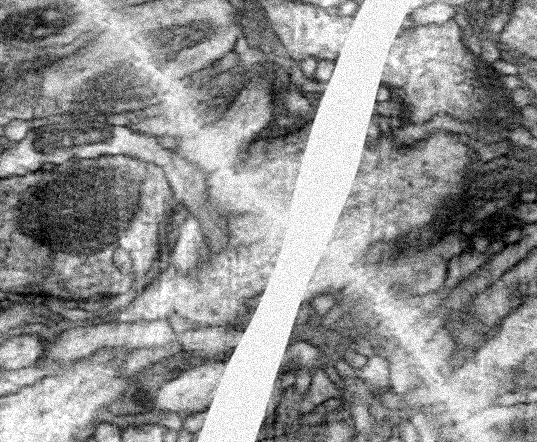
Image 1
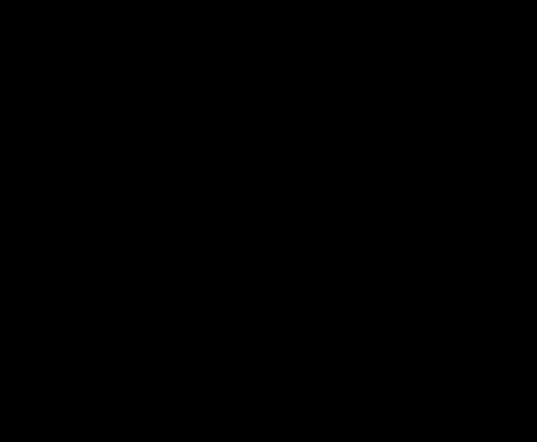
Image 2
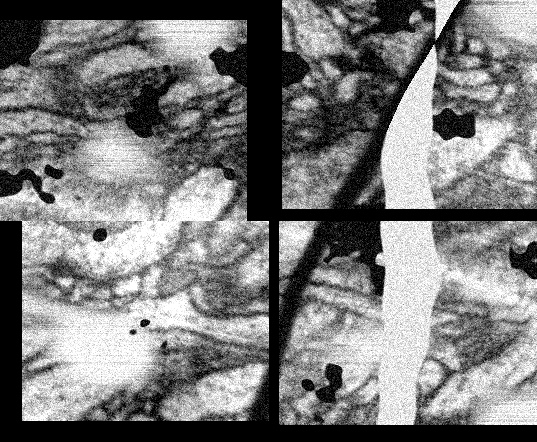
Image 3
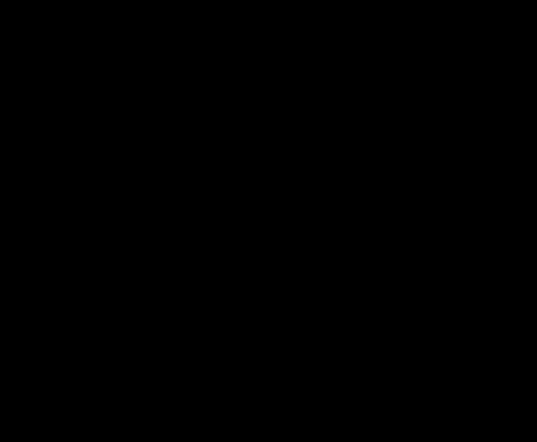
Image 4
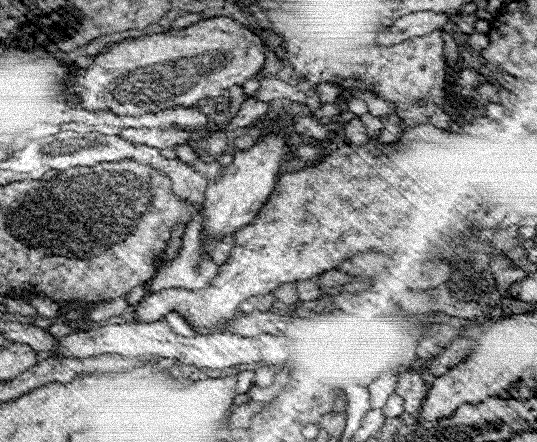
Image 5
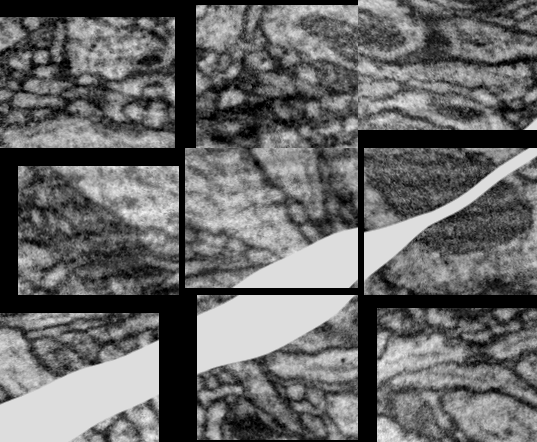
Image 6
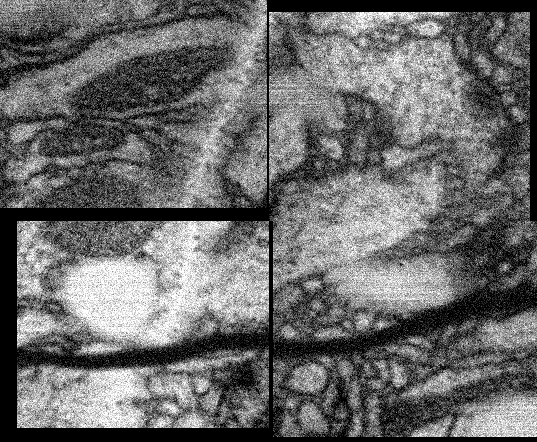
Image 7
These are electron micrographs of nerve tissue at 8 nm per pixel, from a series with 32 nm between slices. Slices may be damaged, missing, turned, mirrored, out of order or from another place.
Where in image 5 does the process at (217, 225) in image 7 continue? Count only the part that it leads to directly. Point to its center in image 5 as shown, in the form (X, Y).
(190, 270)

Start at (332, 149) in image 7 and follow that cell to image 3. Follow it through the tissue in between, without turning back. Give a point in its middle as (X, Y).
(304, 102)

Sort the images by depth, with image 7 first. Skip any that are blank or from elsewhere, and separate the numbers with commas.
7, 1, 5, 6, 3

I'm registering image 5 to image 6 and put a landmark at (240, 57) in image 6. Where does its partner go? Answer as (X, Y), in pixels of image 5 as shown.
(292, 86)

